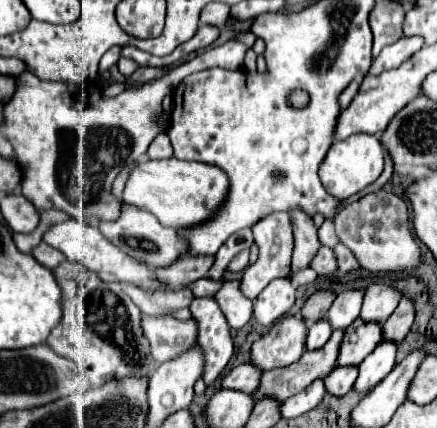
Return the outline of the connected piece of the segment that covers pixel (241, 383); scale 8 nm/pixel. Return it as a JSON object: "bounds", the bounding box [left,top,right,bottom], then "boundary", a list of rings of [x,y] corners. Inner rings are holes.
{"bounds":[222,363,264,393],"boundary":[[[254,363],[238,365],[222,379],[222,387],[238,389],[238,391],[244,391],[244,393],[254,393],[258,389],[258,385],[260,385],[262,373],[264,371]]]}

